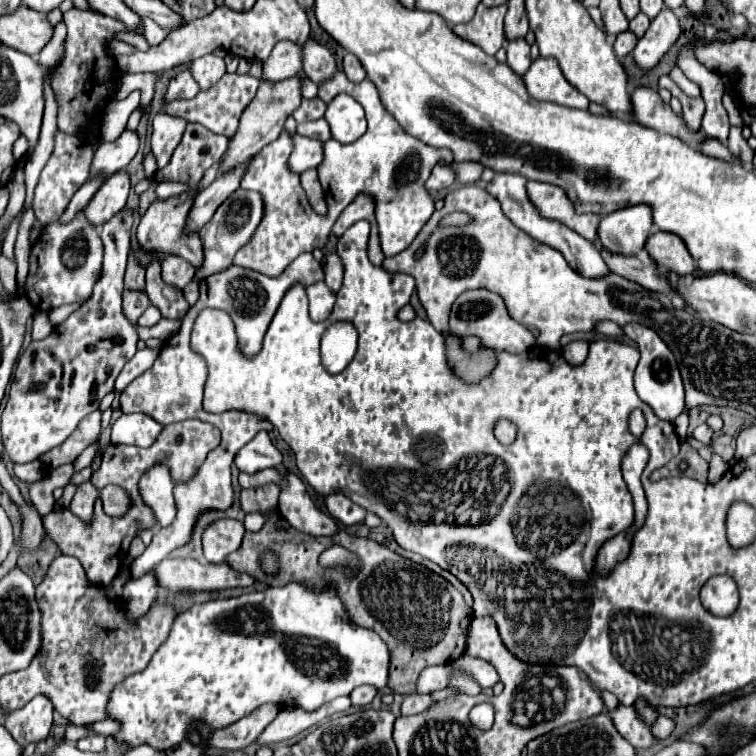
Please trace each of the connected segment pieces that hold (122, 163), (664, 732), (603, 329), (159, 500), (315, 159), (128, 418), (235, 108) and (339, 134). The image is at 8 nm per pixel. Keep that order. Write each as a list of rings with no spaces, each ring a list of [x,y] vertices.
[[[125,130],[117,140],[113,142],[103,142],[95,150],[91,174],[103,172],[105,176],[111,176],[119,170],[123,170],[133,156],[139,150],[139,136],[133,130]]]
[[[659,716],[659,718],[657,718],[657,722],[653,724],[653,728],[651,728],[651,732],[655,734],[655,738],[659,738],[659,740],[663,740],[663,738],[667,738],[667,736],[671,736],[671,732],[673,732],[673,728],[675,728],[675,724],[673,724],[673,720],[671,720],[671,718],[667,718],[667,716]]]
[[[601,322],[599,324],[599,328],[597,328],[597,332],[601,332],[601,334],[605,334],[605,336],[609,336],[609,338],[623,338],[625,336],[625,332],[617,326],[617,324],[611,324],[611,322]]]
[[[155,464],[143,474],[139,482],[143,500],[153,508],[159,526],[169,526],[175,520],[175,498],[173,498],[173,480],[169,468]]]
[[[295,134],[293,142],[295,142],[295,148],[289,158],[289,166],[293,172],[301,174],[305,170],[317,168],[323,162],[323,144],[319,140],[311,140]]]
[[[123,414],[113,424],[111,442],[113,444],[149,446],[159,436],[159,430],[163,430],[163,426],[145,414]]]
[[[225,74],[211,90],[207,92],[199,92],[195,96],[195,100],[177,100],[171,104],[163,104],[163,110],[171,116],[179,116],[185,118],[187,122],[199,122],[201,126],[209,128],[215,134],[223,134],[227,138],[231,138],[237,132],[237,124],[239,124],[239,116],[245,110],[245,106],[253,100],[253,94],[257,92],[259,80],[245,74]]]
[[[339,94],[331,100],[325,112],[325,120],[331,128],[331,136],[341,144],[355,142],[367,130],[365,112],[349,94]]]

